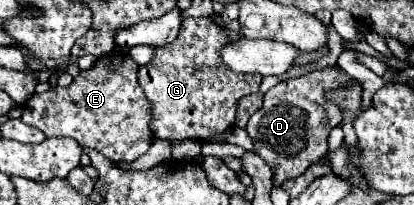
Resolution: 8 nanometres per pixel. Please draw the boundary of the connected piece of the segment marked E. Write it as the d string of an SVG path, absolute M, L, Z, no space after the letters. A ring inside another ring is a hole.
M112 52L108 56L102 56L90 70L80 72L70 86L50 88L44 94L32 94L32 98L28 98L28 102L22 106L22 122L40 128L46 136L70 136L82 148L94 148L114 164L134 162L150 148L150 142L154 140L148 128L150 102L142 94L136 72L138 72L138 64L128 54Z

